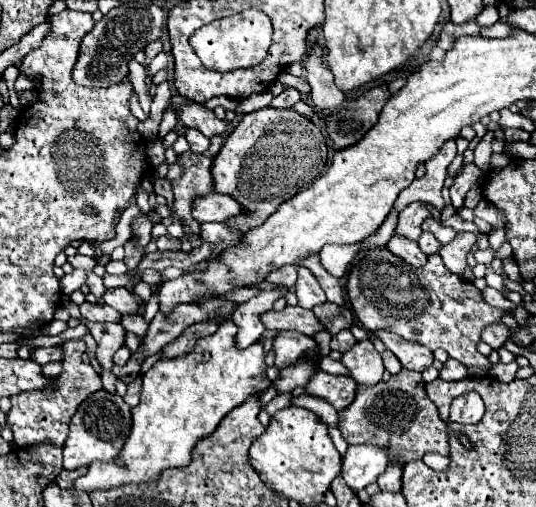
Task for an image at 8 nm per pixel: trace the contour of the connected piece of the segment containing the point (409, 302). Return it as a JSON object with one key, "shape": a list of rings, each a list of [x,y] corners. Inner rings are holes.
{"shape":[[[381,248],[363,252],[351,266],[347,296],[357,320],[367,330],[391,330],[409,342],[419,342],[429,350],[443,348],[451,358],[465,366],[489,368],[489,360],[477,352],[477,342],[485,326],[501,320],[501,310],[489,306],[471,282],[461,280],[443,266],[439,254],[431,254],[425,266],[389,266],[381,262]],[[397,316],[401,320],[385,320]]]}

